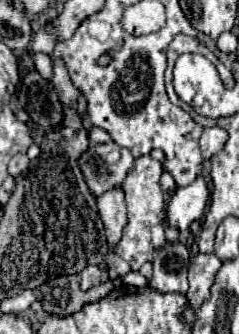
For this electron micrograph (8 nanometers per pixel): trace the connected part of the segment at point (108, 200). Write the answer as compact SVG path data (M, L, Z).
M122 188L108 190L102 194L102 198L96 198L96 202L98 202L98 214L106 228L108 244L110 244L110 248L114 248L118 244L118 240L122 238L122 230L128 220L124 192L122 192Z

